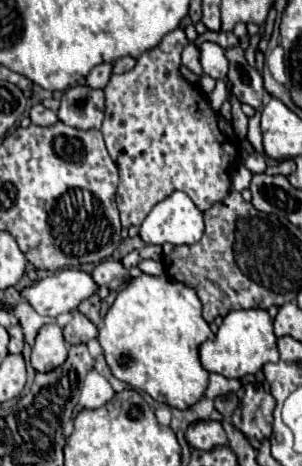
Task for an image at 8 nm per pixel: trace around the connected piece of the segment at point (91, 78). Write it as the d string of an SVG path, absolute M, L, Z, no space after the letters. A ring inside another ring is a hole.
M98 64L96 68L92 68L92 72L86 78L86 84L90 88L104 88L106 82L110 80L110 64Z

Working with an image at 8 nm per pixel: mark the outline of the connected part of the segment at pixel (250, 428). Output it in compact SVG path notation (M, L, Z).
M248 384L244 386L244 394L236 412L232 414L232 422L252 444L256 444L272 434L274 406L276 400L264 390L262 384Z

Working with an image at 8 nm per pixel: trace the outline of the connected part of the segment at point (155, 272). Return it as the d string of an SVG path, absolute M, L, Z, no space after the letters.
M142 260L138 264L138 268L144 272L144 274L152 274L152 276L160 276L164 272L164 266L160 262L154 262L154 260Z

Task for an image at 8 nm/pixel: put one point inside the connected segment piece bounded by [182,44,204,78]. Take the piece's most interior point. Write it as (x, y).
(190, 60)

